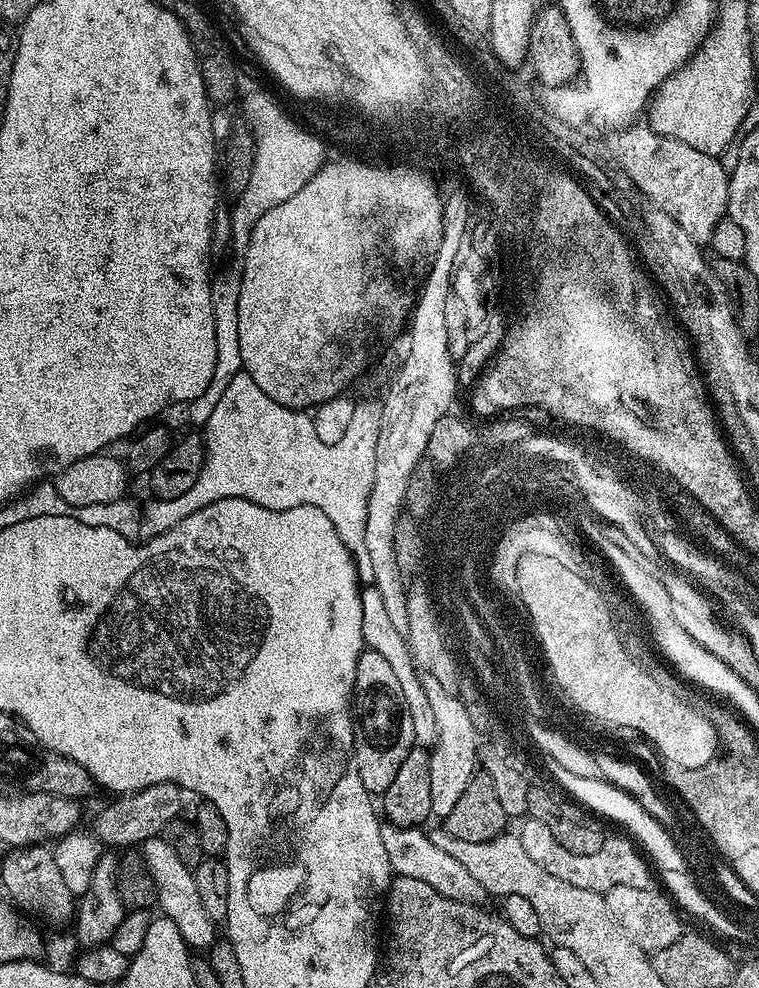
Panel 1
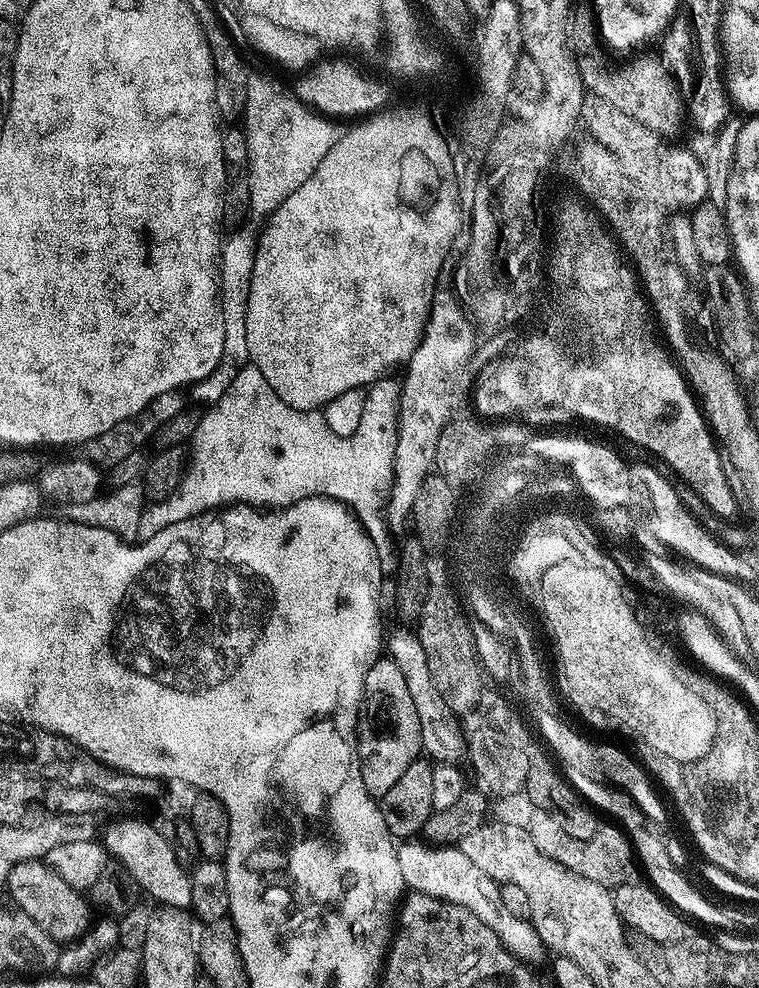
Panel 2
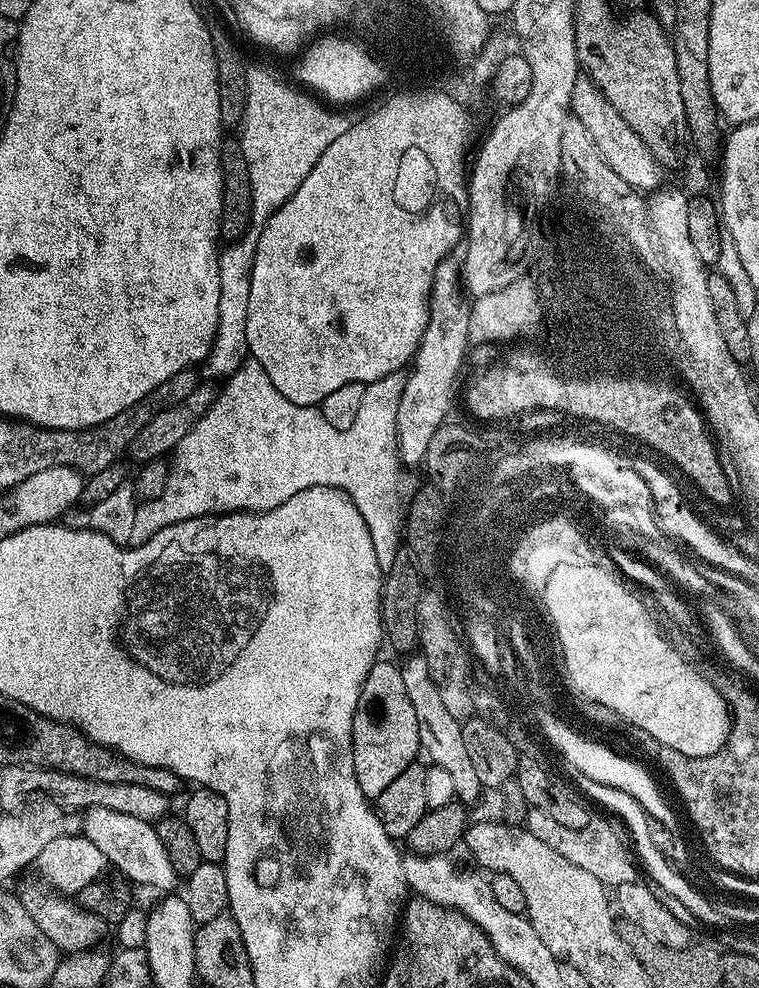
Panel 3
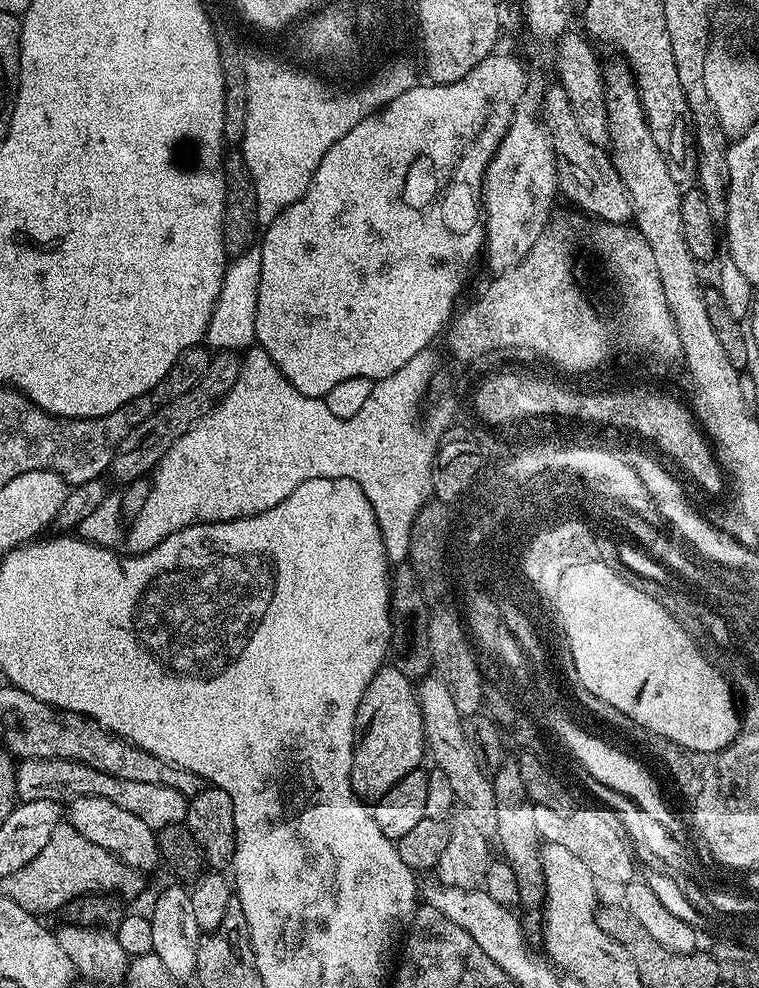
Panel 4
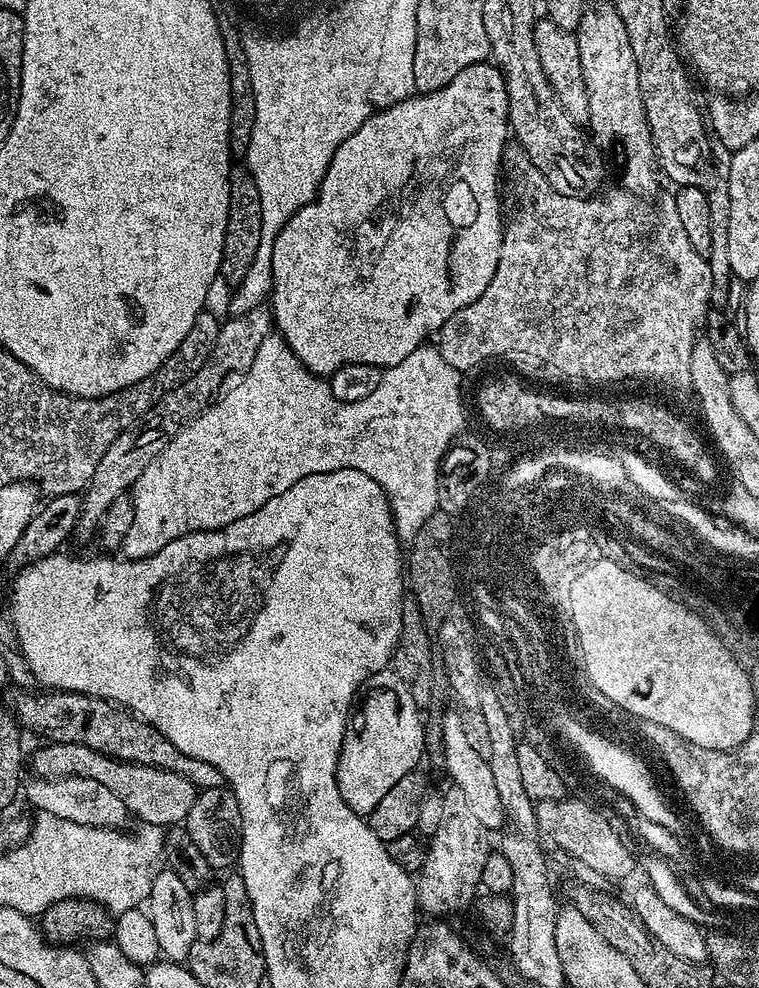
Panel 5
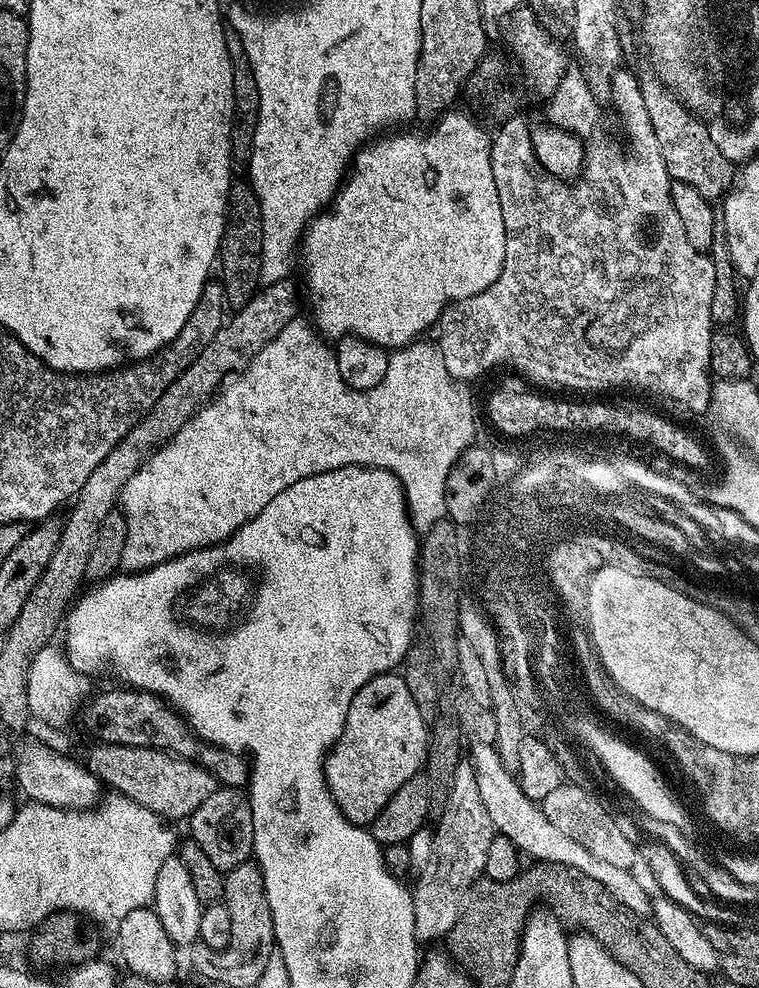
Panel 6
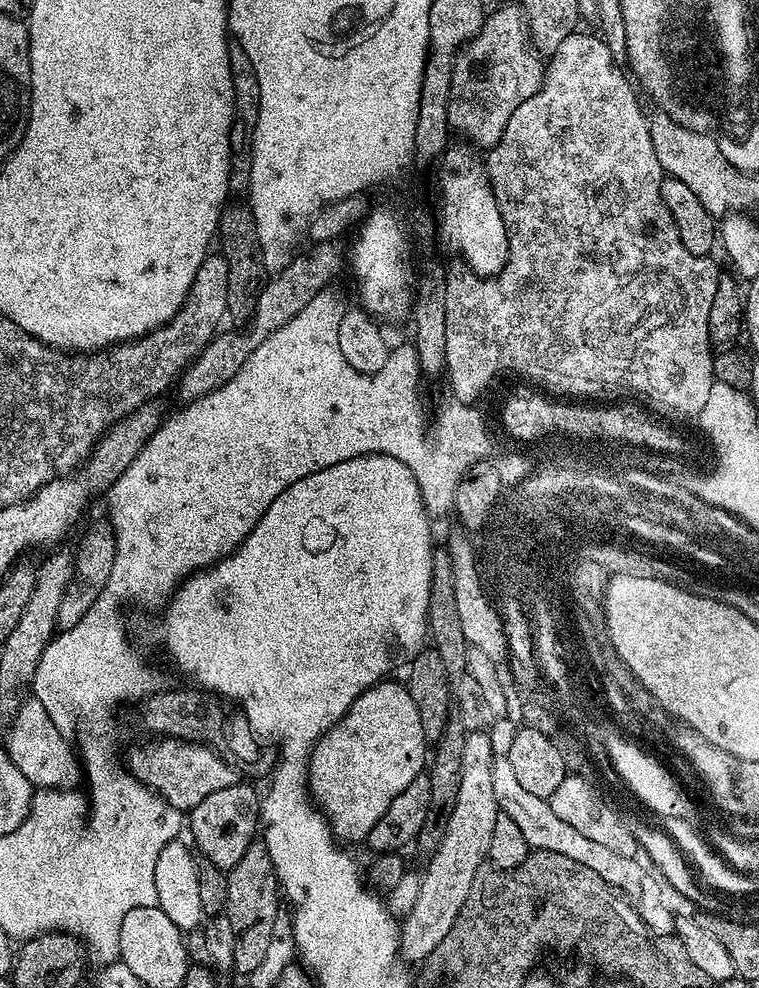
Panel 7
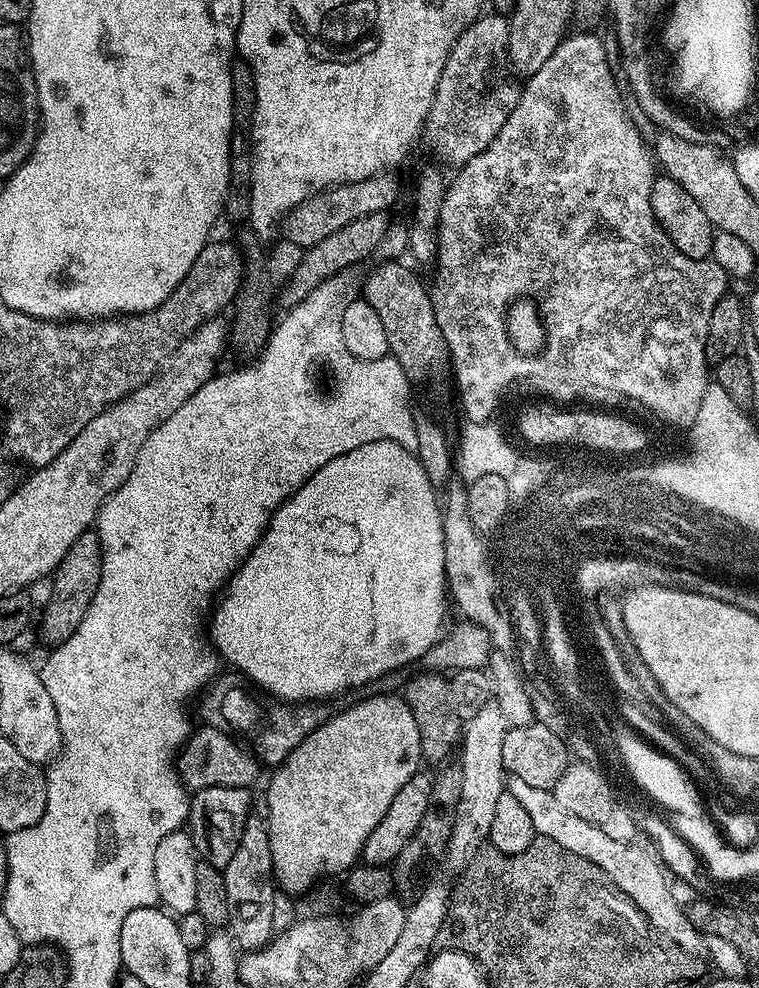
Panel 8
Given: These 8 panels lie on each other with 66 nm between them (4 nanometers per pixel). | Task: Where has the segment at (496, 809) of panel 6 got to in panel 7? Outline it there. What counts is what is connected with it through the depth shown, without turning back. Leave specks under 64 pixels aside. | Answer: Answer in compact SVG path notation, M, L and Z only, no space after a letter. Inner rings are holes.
M501 758L492 761L492 781L497 809L503 815L514 818L514 823L517 824L518 830L522 830L522 838L526 838L529 849L554 850L558 854L566 854L566 858L574 858L574 862L582 862L582 866L590 866L590 870L594 870L598 878L602 878L609 886L626 897L632 909L639 914L649 930L660 936L673 935L674 915L672 916L671 906L664 901L665 885L643 859L636 856L623 856L618 854L618 850L610 850L609 847L602 846L602 842L594 842L586 838L586 834L578 834L574 826L562 822L562 818L554 814L548 800L538 798L538 794L530 794L522 790L518 777L509 769L509 764Z

